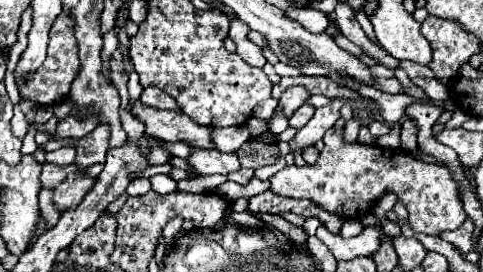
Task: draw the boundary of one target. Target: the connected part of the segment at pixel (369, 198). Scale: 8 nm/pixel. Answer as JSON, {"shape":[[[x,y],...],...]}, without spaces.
{"shape":[[[328,129],[322,137],[324,149],[320,153],[320,159],[314,165],[288,165],[286,169],[278,171],[276,175],[270,177],[270,189],[276,195],[284,197],[304,197],[314,201],[318,207],[342,217],[342,219],[362,219],[368,215],[368,211],[374,207],[374,203],[388,191],[396,193],[398,199],[406,205],[410,217],[410,225],[416,233],[426,233],[426,235],[438,235],[440,231],[450,231],[458,229],[466,221],[464,207],[460,205],[460,191],[456,189],[456,181],[452,181],[452,171],[444,165],[428,165],[418,161],[414,155],[402,149],[382,149],[374,145],[362,145],[362,143],[346,143],[344,133],[336,129]]]}

